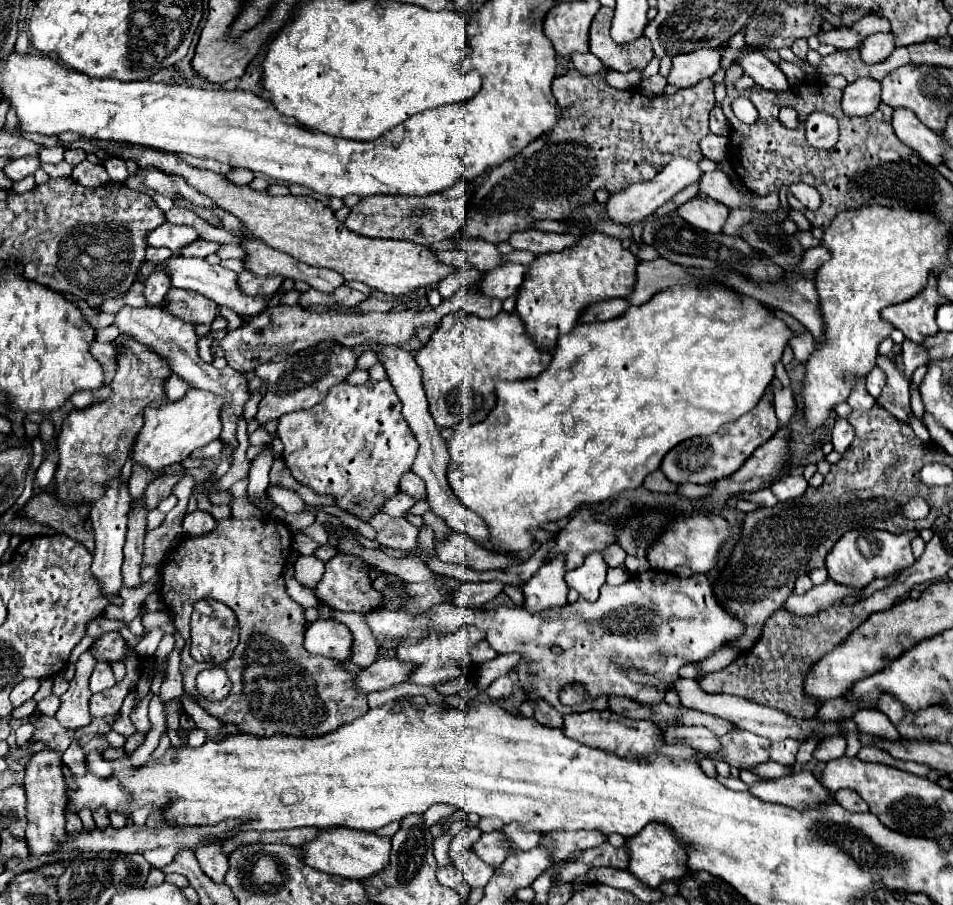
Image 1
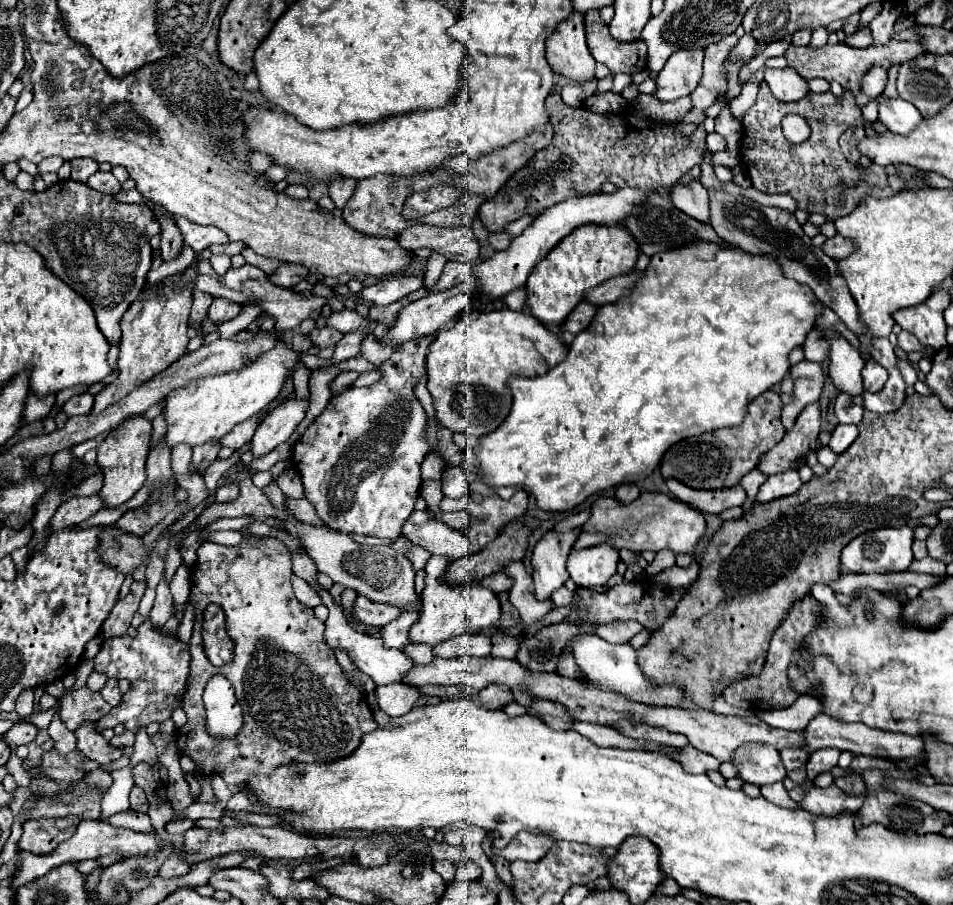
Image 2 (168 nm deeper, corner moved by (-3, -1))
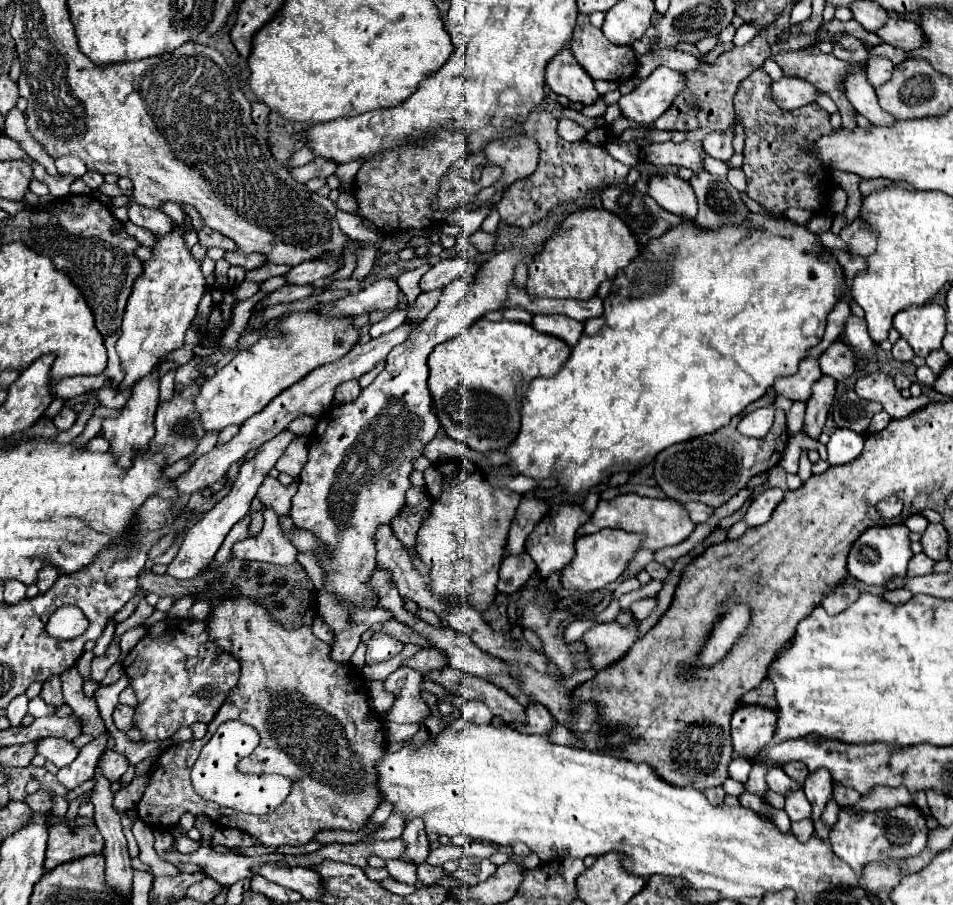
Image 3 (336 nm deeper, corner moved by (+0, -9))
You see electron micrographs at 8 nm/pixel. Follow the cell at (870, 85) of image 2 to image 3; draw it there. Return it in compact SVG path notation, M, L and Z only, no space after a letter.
M874 56L874 58L868 58L868 62L866 62L866 76L868 76L868 82L872 84L872 88L878 88L884 82L888 82L892 76L892 70L894 70L894 64L886 58Z

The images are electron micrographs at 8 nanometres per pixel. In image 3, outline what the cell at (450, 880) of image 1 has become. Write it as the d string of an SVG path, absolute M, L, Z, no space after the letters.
M428 862L418 866L418 880L424 884L438 884L444 876L446 876L446 872L442 866L432 866Z

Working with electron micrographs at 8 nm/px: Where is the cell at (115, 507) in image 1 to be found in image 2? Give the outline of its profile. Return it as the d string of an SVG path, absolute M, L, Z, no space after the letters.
M129 416L127 420L123 420L123 424L113 428L113 432L109 432L107 438L101 442L101 446L97 448L97 464L101 466L103 476L105 476L101 498L109 508L115 508L115 506L127 502L143 486L143 482L147 478L145 460L149 454L151 432L153 432L153 426L147 418Z

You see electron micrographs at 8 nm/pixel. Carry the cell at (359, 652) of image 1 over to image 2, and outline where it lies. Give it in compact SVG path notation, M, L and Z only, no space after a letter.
M293 550L293 552L291 552L291 560L293 560L293 572L295 572L299 578L303 578L303 580L307 580L309 584L313 584L315 590L319 590L321 586L315 584L315 580L317 580L317 568L313 566L313 560L311 560L309 556L301 554L299 550Z

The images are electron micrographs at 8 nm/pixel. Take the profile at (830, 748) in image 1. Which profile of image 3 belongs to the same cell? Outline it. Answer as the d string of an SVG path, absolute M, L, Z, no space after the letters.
M818 768L816 772L808 774L808 778L804 780L804 794L812 804L812 812L814 812L812 820L816 820L822 814L828 798L832 796L832 776L830 776L830 772L826 768Z

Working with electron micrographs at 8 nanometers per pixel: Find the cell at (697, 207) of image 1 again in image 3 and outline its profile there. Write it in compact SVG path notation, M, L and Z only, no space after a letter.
M654 176L648 184L648 194L672 214L688 216L690 220L698 214L698 200L692 186L678 176Z

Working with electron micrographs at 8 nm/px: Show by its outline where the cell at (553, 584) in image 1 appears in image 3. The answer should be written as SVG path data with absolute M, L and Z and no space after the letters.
M556 506L550 516L546 516L530 534L530 538L526 540L526 552L532 556L532 560L536 562L538 574L542 580L546 580L550 574L554 572L562 572L562 568L566 564L572 562L574 558L574 540L576 540L576 532L580 526L584 526L588 522L588 514L580 508L580 506Z

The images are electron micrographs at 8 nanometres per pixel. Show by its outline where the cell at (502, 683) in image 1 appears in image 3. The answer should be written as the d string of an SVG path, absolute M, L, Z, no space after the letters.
M468 700L462 708L462 716L474 724L490 724L494 718L494 712L480 700Z

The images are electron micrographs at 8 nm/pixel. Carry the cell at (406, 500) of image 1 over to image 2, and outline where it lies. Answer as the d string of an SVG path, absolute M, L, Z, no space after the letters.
M415 510L403 524L401 534L417 546L423 546L431 554L449 556L453 560L469 552L469 542L459 530L429 516L427 510Z

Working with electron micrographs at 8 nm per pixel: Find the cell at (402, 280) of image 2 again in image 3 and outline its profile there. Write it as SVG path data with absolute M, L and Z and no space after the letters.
M456 256L456 258L442 258L438 264L434 264L420 280L420 290L430 292L434 288L444 288L446 284L454 282L460 276L470 276L474 278L474 272L478 270L476 264Z

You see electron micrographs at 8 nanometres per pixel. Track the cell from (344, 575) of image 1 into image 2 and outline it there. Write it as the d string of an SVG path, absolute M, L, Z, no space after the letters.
M359 596L355 602L355 616L357 620L361 620L363 624L369 626L385 626L393 620L397 620L397 608L395 606L387 606L387 604L375 604L369 602L365 596Z

